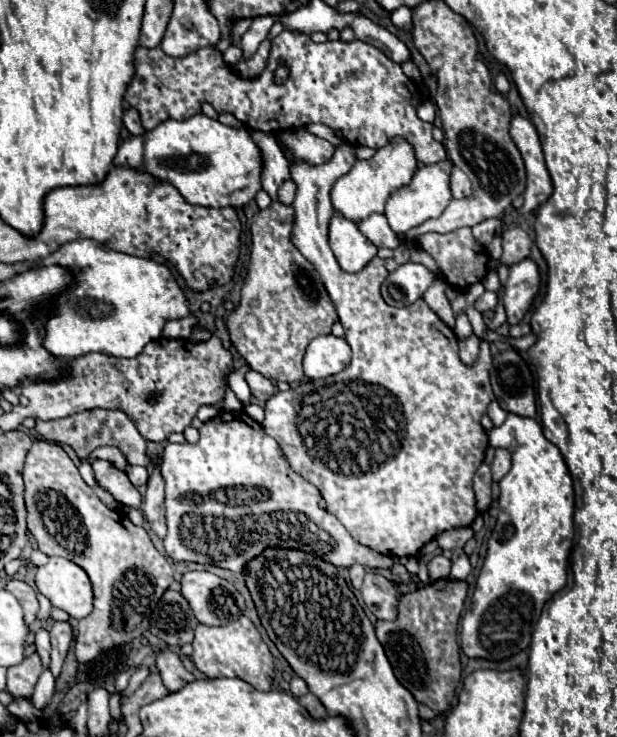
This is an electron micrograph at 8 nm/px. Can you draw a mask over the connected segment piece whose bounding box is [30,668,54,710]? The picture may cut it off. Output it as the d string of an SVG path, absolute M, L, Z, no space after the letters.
M46 668L44 672L42 672L42 676L40 676L40 680L38 680L38 684L36 684L36 690L34 690L34 694L32 694L32 704L36 706L36 708L44 708L50 700L52 700L52 696L54 696L54 676L52 676L52 672Z

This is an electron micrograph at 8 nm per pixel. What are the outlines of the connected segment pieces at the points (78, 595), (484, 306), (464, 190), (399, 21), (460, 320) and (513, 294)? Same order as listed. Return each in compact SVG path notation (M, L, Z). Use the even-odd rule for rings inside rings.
M52 556L48 564L36 572L38 590L52 606L68 612L74 618L84 618L92 612L92 584L88 574L68 558Z
M484 292L478 300L476 300L476 308L480 312L488 312L488 310L494 310L498 304L498 294L496 292Z
M454 166L452 174L450 174L450 190L452 190L454 198L464 198L464 196L472 194L470 180L468 180L468 176L458 166Z
M402 6L402 8L398 8L396 12L390 14L390 20L392 20L392 24L396 28L410 30L412 28L412 10L408 6Z
M460 312L458 314L458 318L456 318L456 334L460 336L460 338L466 338L466 334L472 334L472 324L470 324L470 320L468 320L468 316L466 316L466 312Z
M526 258L510 266L510 274L508 274L506 290L502 298L510 326L522 322L538 290L540 290L540 270L532 258Z

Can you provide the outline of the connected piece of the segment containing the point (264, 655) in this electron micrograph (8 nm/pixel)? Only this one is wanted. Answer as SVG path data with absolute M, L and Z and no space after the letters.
M240 616L230 626L220 626L220 628L200 624L192 646L194 646L192 662L208 678L242 678L260 692L268 692L272 688L274 658L250 618Z

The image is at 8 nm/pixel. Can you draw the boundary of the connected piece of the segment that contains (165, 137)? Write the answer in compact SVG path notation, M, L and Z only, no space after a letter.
M196 114L188 120L164 120L152 130L146 130L142 136L128 136L120 148L118 154L114 156L114 166L124 166L132 170L146 172L152 162L152 176L158 180L164 180L172 184L188 204L196 206L210 206L210 208L220 208L220 206L234 206L240 208L248 204L258 190L262 190L260 184L260 172L262 172L262 158L260 150L252 142L250 134L246 128L230 128L220 124L218 120L212 120L204 114Z

